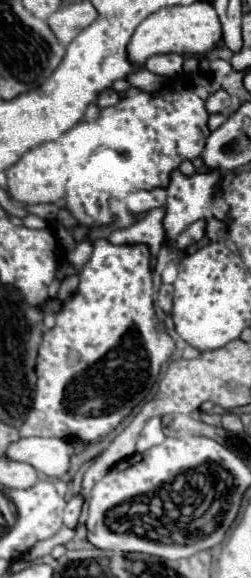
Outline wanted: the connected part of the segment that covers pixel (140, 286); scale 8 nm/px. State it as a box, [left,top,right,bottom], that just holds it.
[20,240,174,442]

